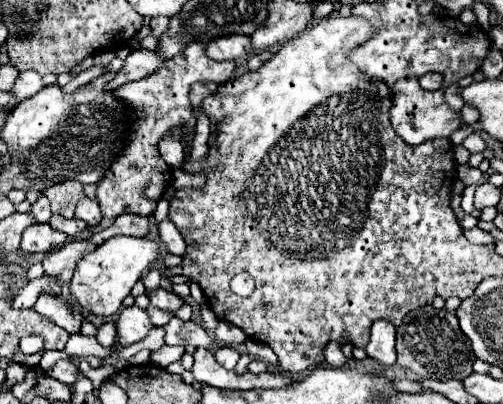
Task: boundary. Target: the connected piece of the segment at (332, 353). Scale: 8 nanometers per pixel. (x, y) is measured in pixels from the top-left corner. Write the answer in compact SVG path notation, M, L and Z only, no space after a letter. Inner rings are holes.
M330 343L326 347L326 363L332 367L344 367L346 365L346 357L342 355L338 343Z

